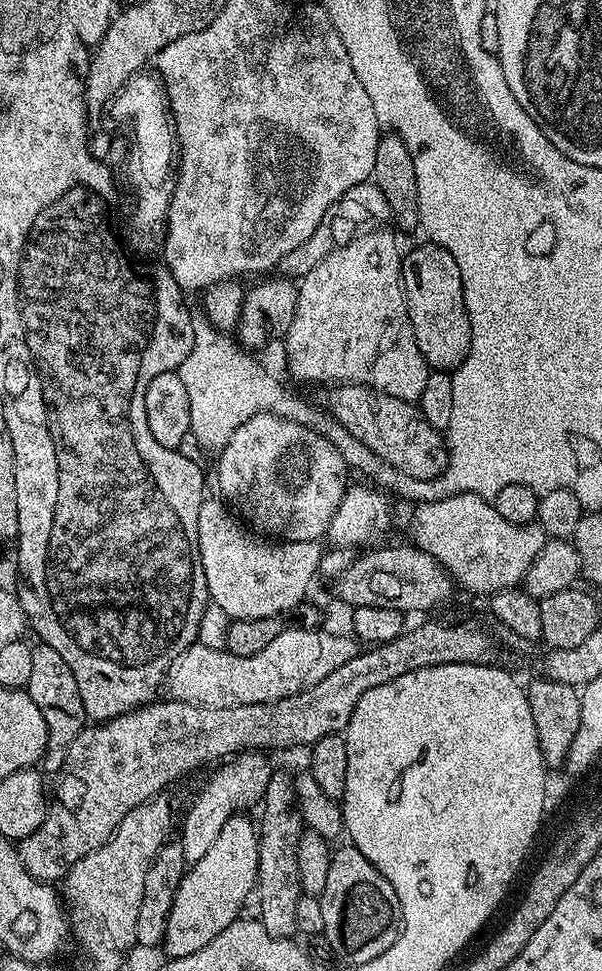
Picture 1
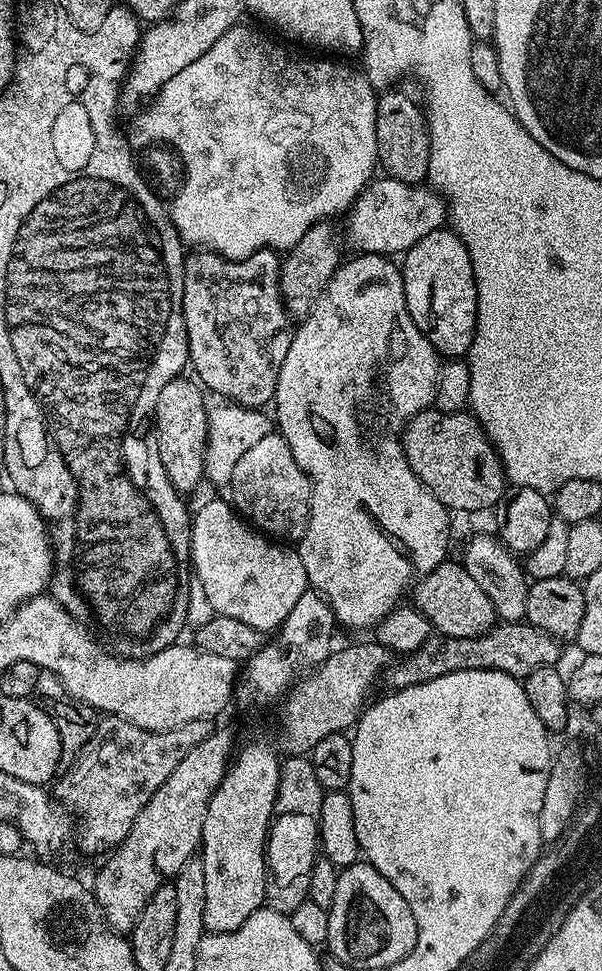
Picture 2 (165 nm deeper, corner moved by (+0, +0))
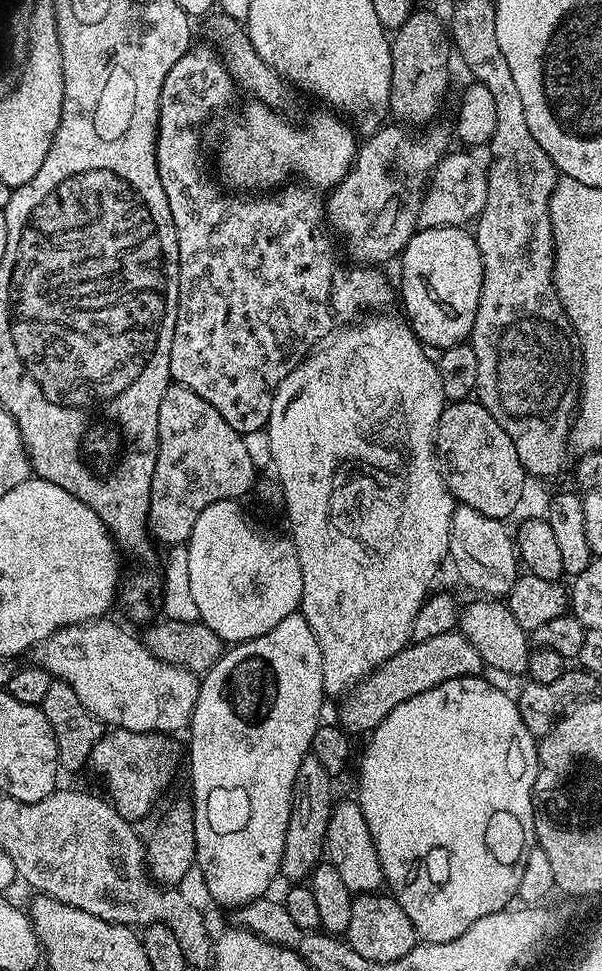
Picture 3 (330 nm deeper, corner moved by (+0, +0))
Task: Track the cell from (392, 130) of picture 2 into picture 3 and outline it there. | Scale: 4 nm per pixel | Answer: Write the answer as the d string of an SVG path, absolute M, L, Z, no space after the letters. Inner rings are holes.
M409 12L400 27L391 33L392 69L390 70L390 102L388 111L393 121L404 126L427 126L437 119L436 111L448 90L448 55L454 52L449 29L432 12Z

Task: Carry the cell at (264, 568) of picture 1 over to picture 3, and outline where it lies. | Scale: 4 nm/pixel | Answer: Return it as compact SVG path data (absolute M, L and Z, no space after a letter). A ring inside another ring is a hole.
M219 500L206 506L198 514L187 542L190 589L198 606L199 621L214 630L221 642L232 646L274 630L282 618L299 609L302 598L302 566L291 539L255 528L239 504L236 500Z

